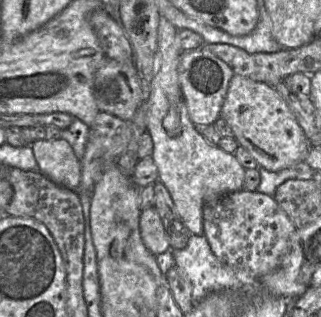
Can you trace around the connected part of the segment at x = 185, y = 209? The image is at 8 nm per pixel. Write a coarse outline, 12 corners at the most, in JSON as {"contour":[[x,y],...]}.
{"contour":[[160,16],[146,129],[192,235],[245,170],[189,118],[178,29]]}

